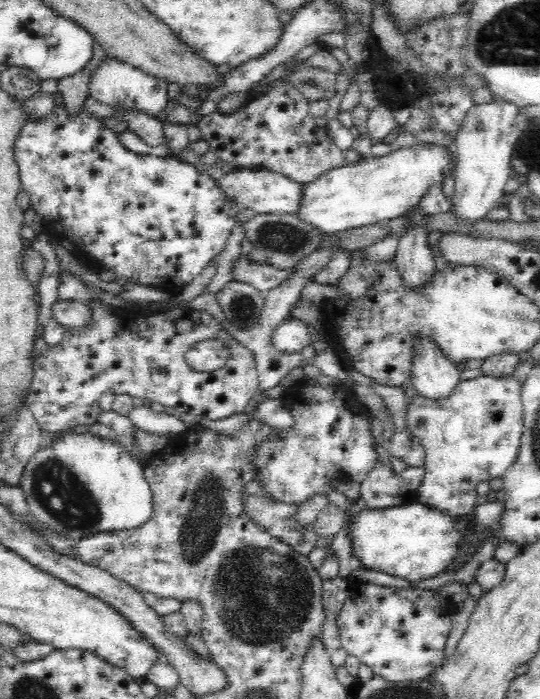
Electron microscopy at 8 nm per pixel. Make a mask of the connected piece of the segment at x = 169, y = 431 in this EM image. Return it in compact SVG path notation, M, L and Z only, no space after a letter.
M148 406L134 408L128 418L134 427L152 434L179 436L188 430L188 426L180 420L178 413L170 415L154 412Z

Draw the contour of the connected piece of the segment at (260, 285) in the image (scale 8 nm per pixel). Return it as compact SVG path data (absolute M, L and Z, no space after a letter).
M246 256L240 257L233 269L234 280L251 284L263 295L280 286L281 282L288 281L295 271L295 268L280 270L267 263L251 262Z

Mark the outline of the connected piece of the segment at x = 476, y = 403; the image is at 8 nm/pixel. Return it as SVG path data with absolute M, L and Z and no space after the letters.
M482 375L460 381L454 388L450 395L443 395L440 399L426 399L426 396L417 394L412 402L408 402L405 429L408 434L418 438L425 450L425 475L420 486L413 492L416 502L460 517L472 512L474 504L478 502L478 482L501 478L518 458L524 414L521 404L521 382L513 375Z

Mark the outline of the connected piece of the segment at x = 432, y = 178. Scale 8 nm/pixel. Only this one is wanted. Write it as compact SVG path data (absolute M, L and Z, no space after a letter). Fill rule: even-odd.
M415 143L414 146L395 147L386 156L360 158L354 164L341 166L325 172L317 181L303 185L304 196L297 214L302 220L313 224L326 235L332 232L341 232L348 229L357 229L372 223L389 221L405 216L412 208L418 206L422 197L430 192L433 186L442 186L442 181L454 172L450 170L450 154L444 146L436 144Z

